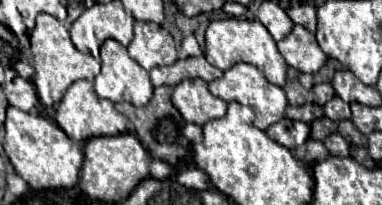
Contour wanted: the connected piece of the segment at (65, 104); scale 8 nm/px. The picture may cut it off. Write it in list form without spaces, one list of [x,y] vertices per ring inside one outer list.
[[[75,81],[67,93],[63,95],[57,107],[57,125],[73,139],[73,141],[87,141],[99,135],[121,135],[127,131],[127,117],[115,109],[109,99],[97,97],[91,81]]]

